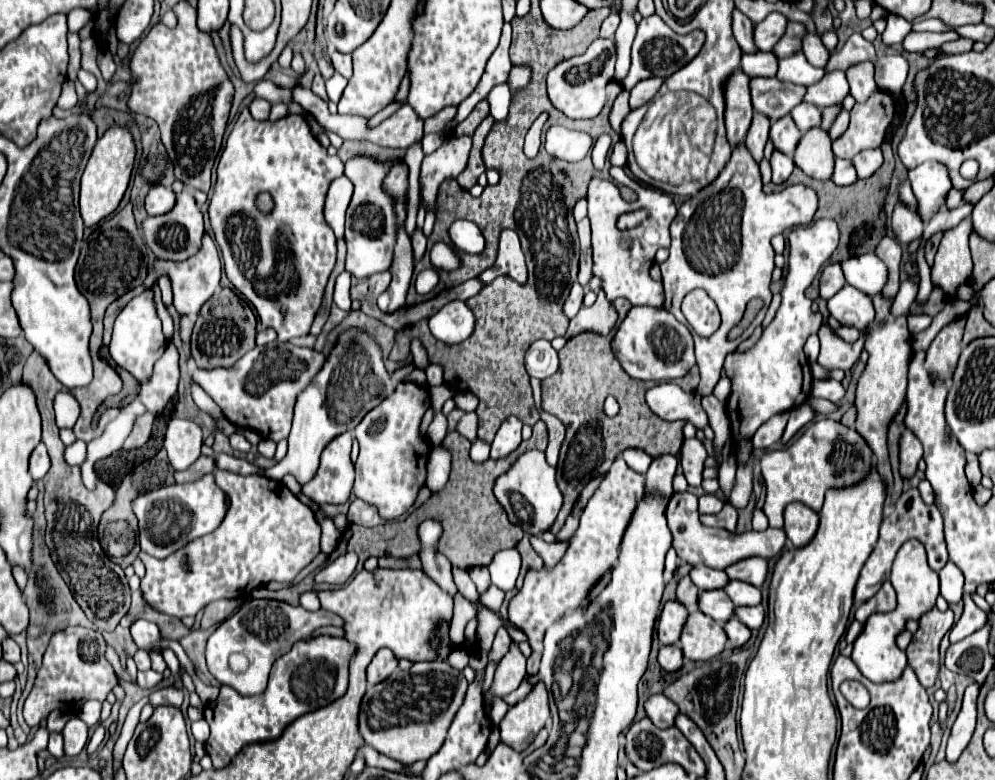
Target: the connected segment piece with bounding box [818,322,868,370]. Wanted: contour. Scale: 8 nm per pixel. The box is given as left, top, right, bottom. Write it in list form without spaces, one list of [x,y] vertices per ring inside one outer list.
[[[824,322],[818,330],[818,338],[820,338],[820,356],[818,362],[824,368],[842,368],[842,370],[850,370],[862,350],[864,350],[864,342],[866,342],[868,332],[862,332],[860,340],[856,340],[854,344],[846,344],[840,336],[836,336],[836,332],[830,328],[828,322]]]

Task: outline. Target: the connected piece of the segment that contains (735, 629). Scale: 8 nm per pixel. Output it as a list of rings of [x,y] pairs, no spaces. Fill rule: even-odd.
[[[732,618],[730,622],[726,622],[724,630],[728,634],[728,646],[730,648],[742,648],[752,636],[750,628],[746,628],[746,624],[742,624],[738,618]]]

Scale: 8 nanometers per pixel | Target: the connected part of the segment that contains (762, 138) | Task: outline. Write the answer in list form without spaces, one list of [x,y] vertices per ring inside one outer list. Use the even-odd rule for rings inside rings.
[[[754,112],[754,118],[752,118],[752,126],[746,134],[746,146],[750,150],[750,154],[754,156],[756,162],[762,160],[764,156],[764,144],[768,140],[768,132],[770,132],[770,118],[768,116],[762,116],[760,112]]]

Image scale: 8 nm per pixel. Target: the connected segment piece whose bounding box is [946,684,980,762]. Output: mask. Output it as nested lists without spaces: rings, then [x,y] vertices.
[[[970,684],[964,692],[964,702],[962,702],[962,710],[952,726],[950,738],[948,738],[948,748],[946,748],[946,760],[956,762],[962,754],[962,750],[966,748],[966,744],[970,742],[974,728],[976,728],[976,700],[978,700],[978,684]]]

